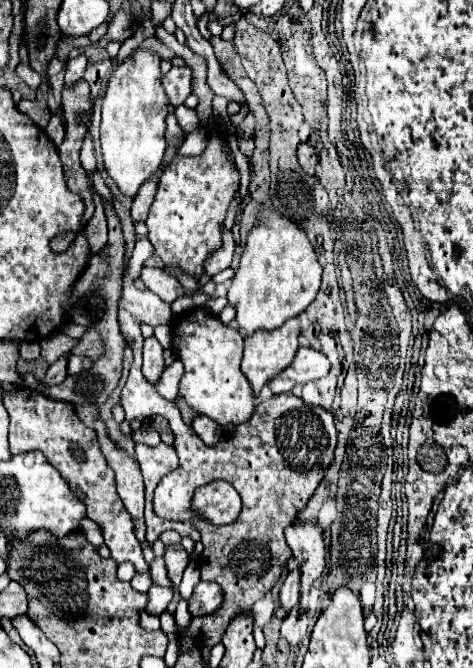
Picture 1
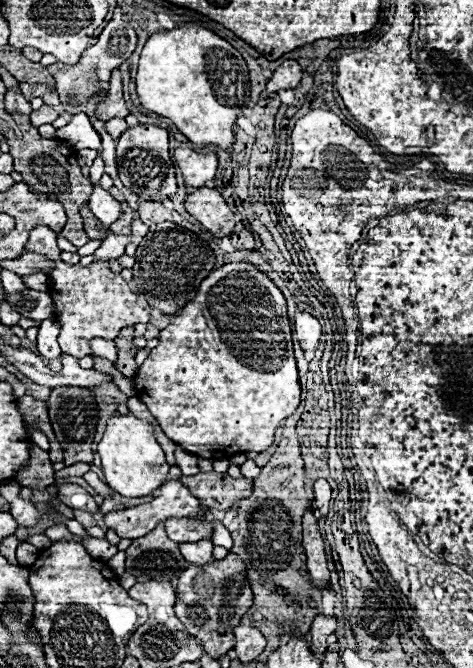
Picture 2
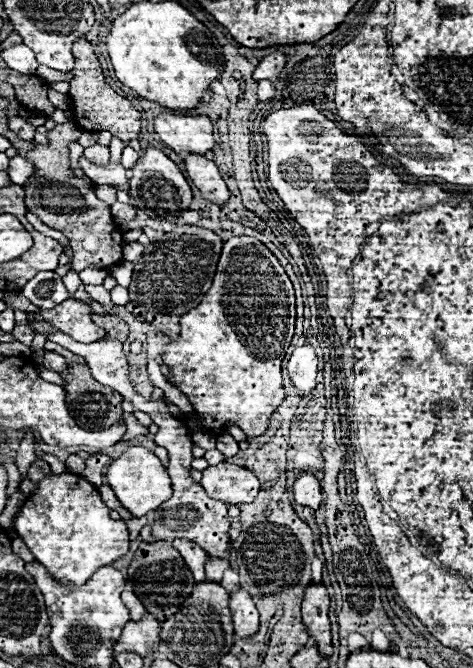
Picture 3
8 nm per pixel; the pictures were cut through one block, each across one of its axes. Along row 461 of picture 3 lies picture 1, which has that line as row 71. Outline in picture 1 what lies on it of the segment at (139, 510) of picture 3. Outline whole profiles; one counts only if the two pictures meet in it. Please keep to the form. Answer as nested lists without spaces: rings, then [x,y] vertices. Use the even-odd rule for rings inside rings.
[[[136,50],[134,58],[126,58],[110,76],[100,122],[100,146],[104,168],[116,182],[118,190],[130,198],[162,164],[166,150],[166,114],[168,98],[160,84],[160,58],[146,50]]]

